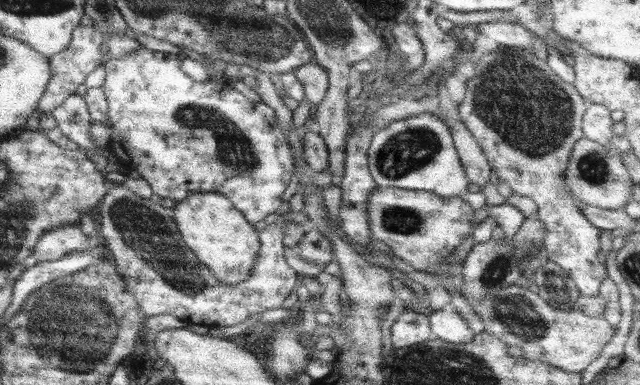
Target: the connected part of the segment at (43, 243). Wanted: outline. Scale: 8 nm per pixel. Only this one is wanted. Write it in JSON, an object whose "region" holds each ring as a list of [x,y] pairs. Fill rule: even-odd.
{"region":[[[79,228],[52,229],[41,234],[39,240],[31,248],[31,257],[35,261],[55,261],[71,252],[83,250],[83,248],[91,246],[93,242],[97,242],[97,240],[83,235]]]}

